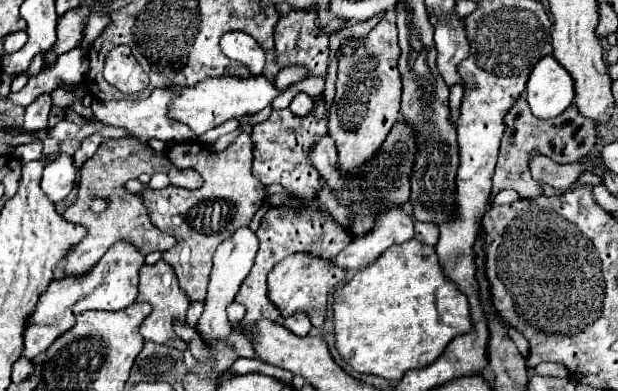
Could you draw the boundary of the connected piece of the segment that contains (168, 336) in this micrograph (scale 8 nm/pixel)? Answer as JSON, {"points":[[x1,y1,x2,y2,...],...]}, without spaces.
{"points":[[158,261,154,265,144,265,140,271,140,295,138,301,146,301,152,305,152,313,144,319,142,327,140,327,140,335,146,341,154,341,160,345,168,345,168,347,176,347,180,351,186,351,188,345,186,341,182,341,176,333,174,333,174,321,184,321,186,311,190,307,190,301,186,299,186,293,178,287,178,279,176,273,172,269,172,265,168,265,166,261]]}

